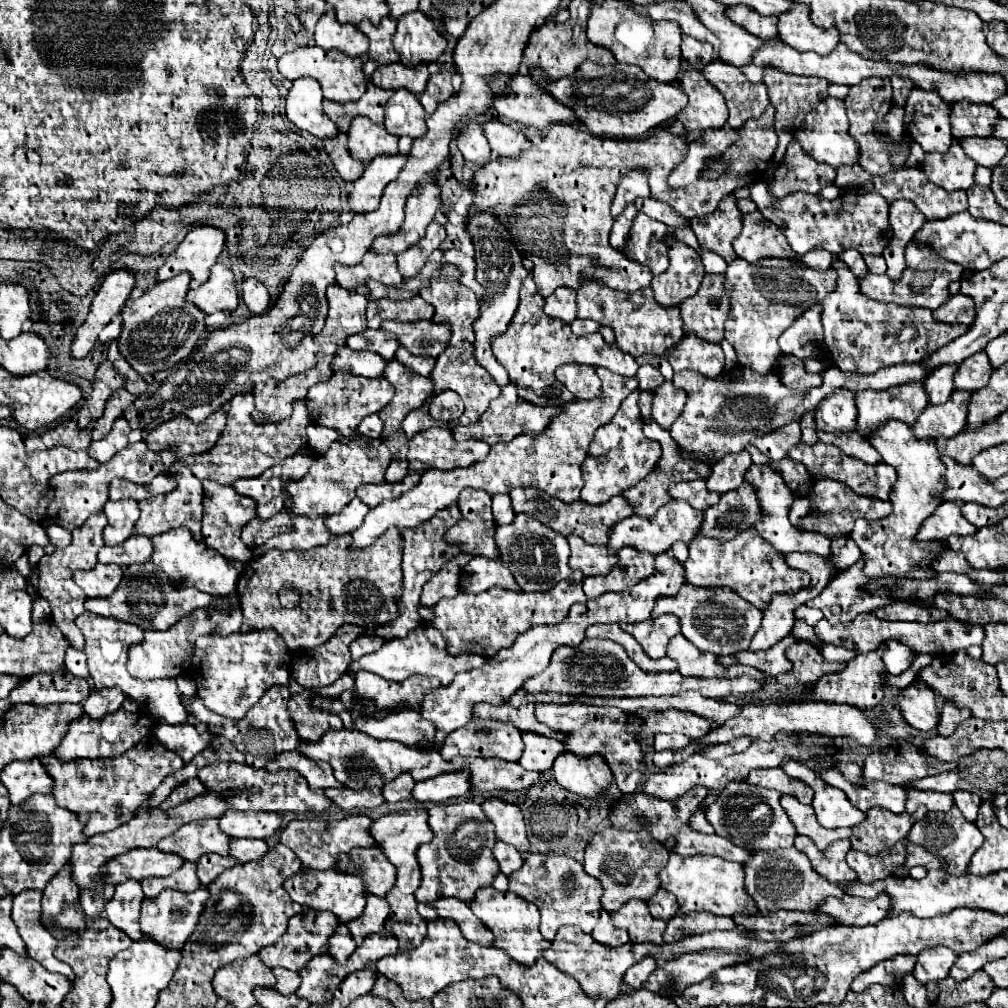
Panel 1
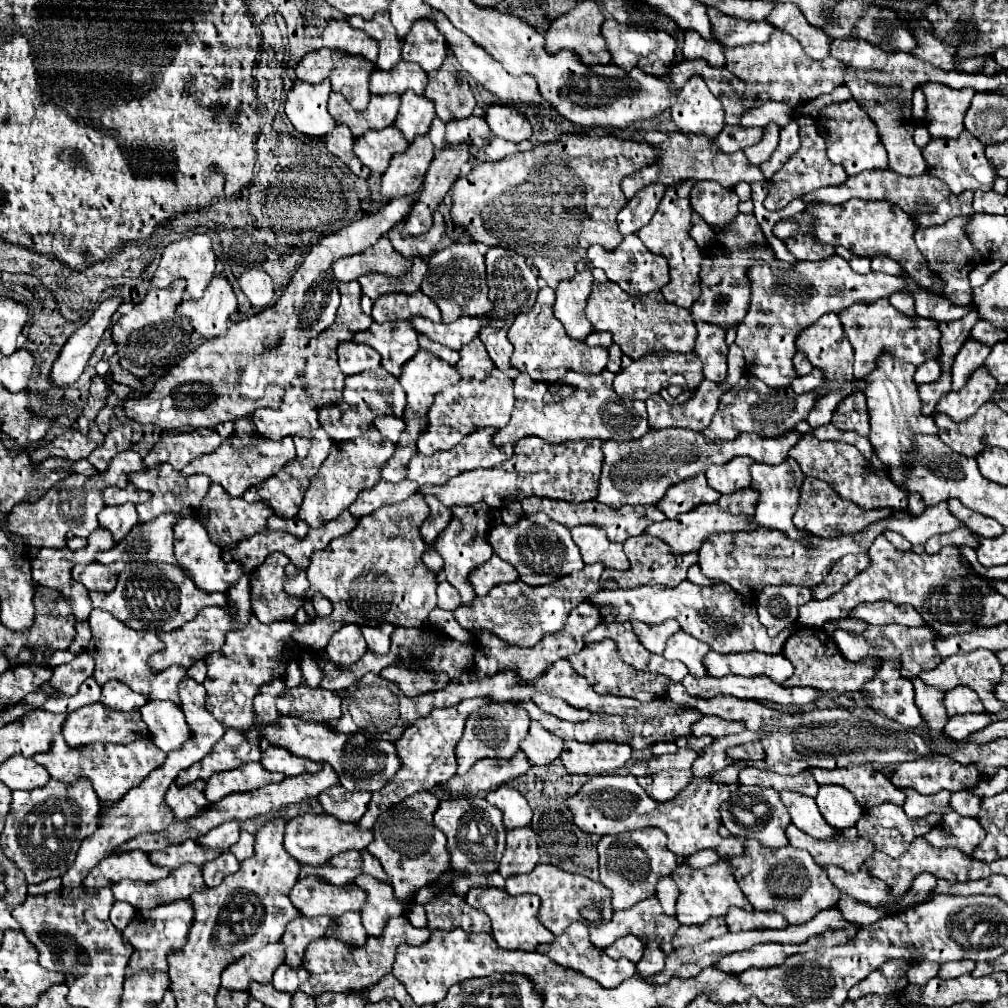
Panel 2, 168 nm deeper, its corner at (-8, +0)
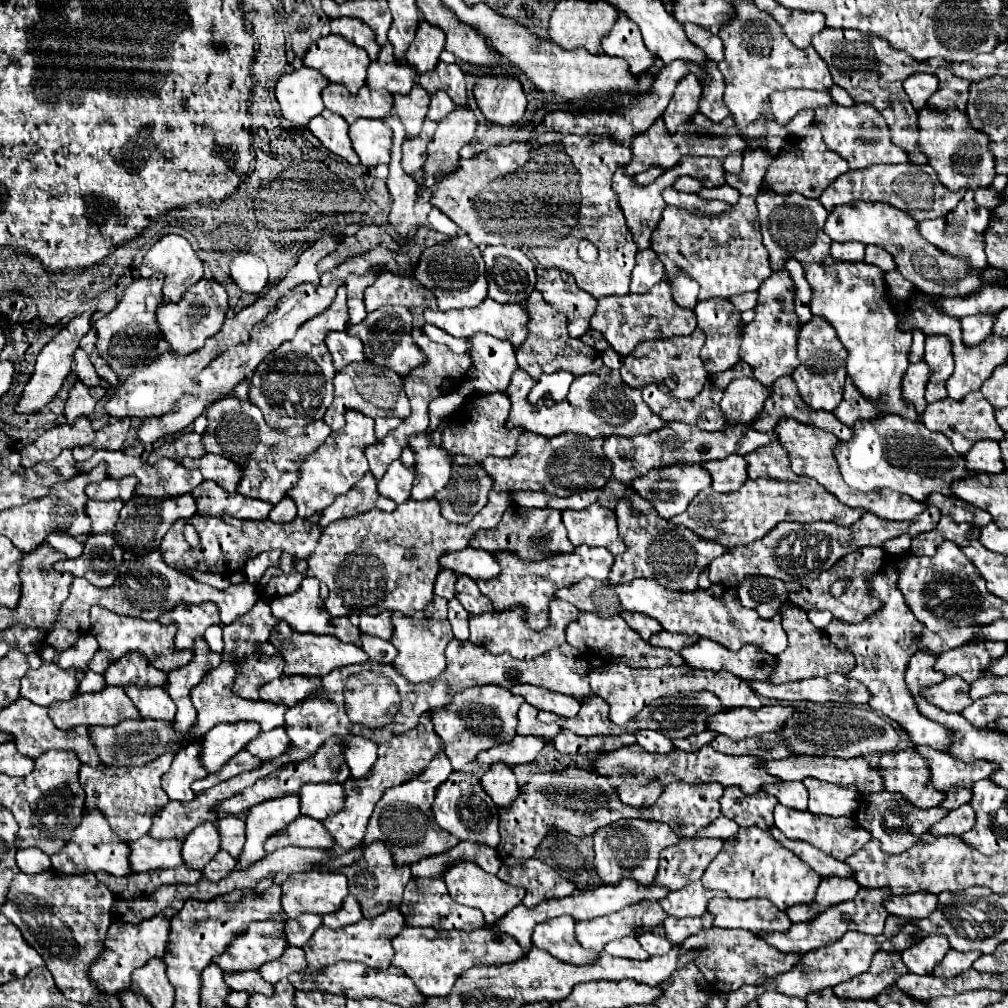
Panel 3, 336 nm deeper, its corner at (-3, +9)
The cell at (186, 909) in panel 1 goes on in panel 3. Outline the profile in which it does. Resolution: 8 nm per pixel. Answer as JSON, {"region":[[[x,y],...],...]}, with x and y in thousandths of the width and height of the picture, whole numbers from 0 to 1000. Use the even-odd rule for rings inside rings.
{"region":[[[157,907],[137,917],[111,915],[111,919],[107,921],[107,929],[105,929],[105,938],[109,938],[109,942],[101,946],[97,954],[93,954],[93,970],[97,970],[97,978],[103,986],[117,986],[129,980],[131,964],[135,960],[141,960],[141,956],[145,956],[151,950],[161,950],[161,942],[165,940],[165,923],[167,923],[167,921],[159,921],[161,913],[163,909]]]}

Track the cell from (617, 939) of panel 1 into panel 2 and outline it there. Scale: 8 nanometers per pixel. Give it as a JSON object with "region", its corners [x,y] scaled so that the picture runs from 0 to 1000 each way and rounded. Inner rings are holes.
{"region":[[[620,928],[616,932],[612,932],[606,939],[600,941],[600,945],[606,951],[626,951],[626,955],[634,955],[638,949],[638,941],[640,938],[636,936],[636,932],[632,932],[630,928]]]}

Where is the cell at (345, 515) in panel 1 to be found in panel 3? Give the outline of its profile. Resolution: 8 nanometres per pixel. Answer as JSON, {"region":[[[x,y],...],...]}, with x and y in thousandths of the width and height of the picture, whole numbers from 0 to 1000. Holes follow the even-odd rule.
{"region":[[[194,510],[192,512],[192,522],[196,522],[196,528],[200,530],[200,540],[190,544],[185,542],[185,536],[181,534],[181,518],[175,518],[165,532],[161,534],[159,540],[159,548],[165,554],[165,558],[169,558],[175,565],[181,565],[181,560],[187,563],[194,563],[200,567],[212,567],[212,569],[220,569],[220,571],[228,571],[228,567],[236,567],[240,565],[240,562],[270,544],[278,544],[282,548],[280,552],[280,562],[284,567],[292,567],[292,554],[296,556],[304,556],[313,540],[315,534],[319,530],[319,524],[315,520],[319,510],[312,510],[312,514],[306,516],[296,516],[290,520],[272,520],[268,516],[238,516],[238,514],[226,514],[226,510],[222,510],[220,514],[204,514]]]}

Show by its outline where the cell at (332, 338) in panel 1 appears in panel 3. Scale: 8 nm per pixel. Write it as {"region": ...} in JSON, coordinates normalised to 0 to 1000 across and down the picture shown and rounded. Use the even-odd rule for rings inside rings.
{"region":[[[339,282],[327,306],[315,312],[315,315],[308,315],[308,319],[304,319],[304,323],[300,323],[294,329],[294,335],[288,339],[290,345],[284,345],[282,339],[276,347],[272,347],[270,351],[272,361],[276,353],[276,357],[280,357],[280,363],[268,363],[268,353],[256,363],[256,367],[276,369],[278,373],[276,381],[250,381],[248,385],[248,399],[260,407],[262,417],[268,425],[280,427],[288,423],[304,423],[304,419],[321,413],[323,405],[329,401],[331,395],[329,375],[333,369],[327,359],[327,349],[321,341],[321,335],[325,329],[343,327],[343,321],[345,321],[345,302],[343,302],[343,284]]]}

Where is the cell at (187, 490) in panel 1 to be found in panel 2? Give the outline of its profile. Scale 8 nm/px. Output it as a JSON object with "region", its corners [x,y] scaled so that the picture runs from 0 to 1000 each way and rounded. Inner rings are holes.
{"region":[[[159,459],[156,463],[131,468],[128,470],[128,476],[137,485],[150,488],[150,495],[144,501],[136,501],[136,509],[140,517],[150,517],[162,509],[174,509],[182,513],[191,511],[189,507],[199,503],[199,497],[209,481],[209,477],[203,471],[184,473],[180,471],[180,467],[174,467],[167,459]]]}

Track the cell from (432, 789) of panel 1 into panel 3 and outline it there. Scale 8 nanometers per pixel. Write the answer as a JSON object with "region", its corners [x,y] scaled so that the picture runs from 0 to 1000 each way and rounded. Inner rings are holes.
{"region":[[[512,728],[506,736],[502,736],[498,740],[490,740],[490,742],[474,748],[470,758],[474,758],[476,762],[488,762],[490,758],[500,758],[504,762],[510,762],[510,760],[528,756],[538,742],[540,742],[538,732],[534,734],[528,730]]]}

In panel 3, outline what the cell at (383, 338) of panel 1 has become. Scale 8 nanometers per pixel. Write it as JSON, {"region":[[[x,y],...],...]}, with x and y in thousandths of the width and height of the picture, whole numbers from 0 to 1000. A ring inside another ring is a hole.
{"region":[[[379,304],[367,310],[357,321],[349,321],[343,325],[343,331],[355,333],[361,341],[361,351],[365,359],[381,365],[389,365],[393,371],[403,373],[409,365],[421,359],[421,351],[415,347],[411,337],[407,335],[409,327],[409,312],[401,304]]]}

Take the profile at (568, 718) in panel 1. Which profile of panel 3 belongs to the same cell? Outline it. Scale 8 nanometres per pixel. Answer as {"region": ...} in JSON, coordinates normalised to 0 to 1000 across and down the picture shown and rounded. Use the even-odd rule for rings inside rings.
{"region":[[[510,681],[508,683],[510,688],[516,688],[522,692],[524,698],[532,700],[534,704],[544,704],[544,706],[550,706],[554,710],[571,710],[573,704],[575,704],[575,696],[565,692],[565,690],[560,690],[560,688],[554,688],[554,687],[546,687],[546,685],[538,685],[538,683],[532,683],[532,681]]]}

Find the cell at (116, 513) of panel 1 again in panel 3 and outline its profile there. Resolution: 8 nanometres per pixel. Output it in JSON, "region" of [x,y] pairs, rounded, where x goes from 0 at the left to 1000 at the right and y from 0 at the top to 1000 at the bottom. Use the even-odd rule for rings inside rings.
{"region":[[[87,496],[85,510],[91,514],[91,528],[93,530],[113,528],[113,522],[117,518],[117,510],[119,510],[121,502],[123,502],[121,496],[109,496],[109,498]]]}

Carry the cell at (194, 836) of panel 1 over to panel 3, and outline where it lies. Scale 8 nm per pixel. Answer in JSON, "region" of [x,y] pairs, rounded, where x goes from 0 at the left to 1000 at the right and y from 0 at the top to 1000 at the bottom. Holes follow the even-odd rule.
{"region":[[[149,829],[137,831],[137,835],[129,835],[129,857],[133,865],[159,863],[159,861],[175,861],[181,859],[181,835],[173,833],[153,833]]]}

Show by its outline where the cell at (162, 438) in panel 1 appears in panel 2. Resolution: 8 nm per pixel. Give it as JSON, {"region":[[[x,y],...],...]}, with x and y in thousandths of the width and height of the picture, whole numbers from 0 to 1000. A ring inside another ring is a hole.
{"region":[[[197,426],[197,430],[164,432],[144,453],[146,463],[156,459],[170,459],[174,465],[182,465],[189,455],[211,449],[219,441],[219,434],[209,426]]]}

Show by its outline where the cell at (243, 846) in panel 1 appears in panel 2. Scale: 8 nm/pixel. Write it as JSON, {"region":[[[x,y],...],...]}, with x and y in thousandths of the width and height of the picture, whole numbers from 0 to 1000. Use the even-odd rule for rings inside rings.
{"region":[[[239,824],[239,830],[237,830],[237,834],[229,840],[229,846],[231,846],[237,854],[249,850],[249,848],[251,848],[251,828],[245,826],[245,824]]]}

